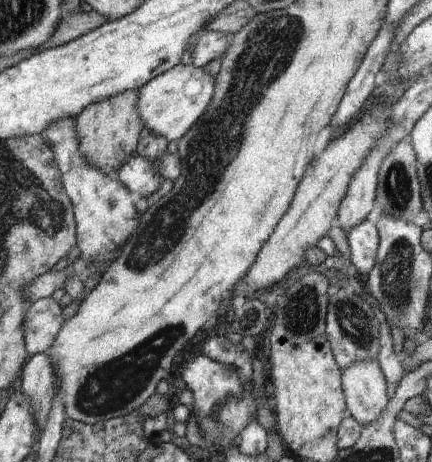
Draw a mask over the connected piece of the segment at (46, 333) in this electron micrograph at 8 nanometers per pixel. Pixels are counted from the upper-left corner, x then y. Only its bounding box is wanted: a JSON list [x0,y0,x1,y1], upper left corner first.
[23,297,64,356]

